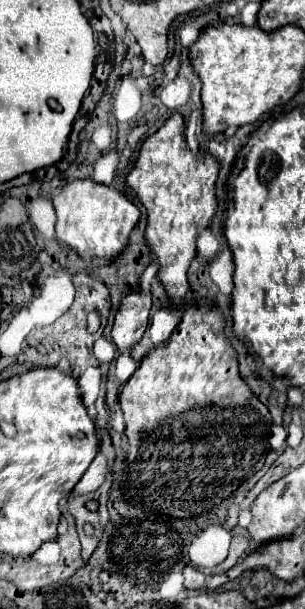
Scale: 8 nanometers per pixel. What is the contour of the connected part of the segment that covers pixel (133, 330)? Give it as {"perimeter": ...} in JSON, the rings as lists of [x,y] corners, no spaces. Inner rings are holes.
{"perimeter":[[[137,292],[121,300],[119,312],[113,324],[113,342],[119,352],[129,352],[141,340],[151,310],[151,296],[141,296]]]}

